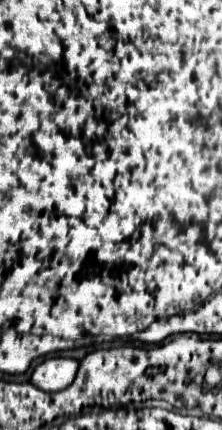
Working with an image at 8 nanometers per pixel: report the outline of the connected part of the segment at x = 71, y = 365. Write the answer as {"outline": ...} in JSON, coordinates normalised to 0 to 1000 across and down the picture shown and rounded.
{"outline":[[[207,835],[180,844],[144,867],[144,895],[162,895],[189,909],[279,909],[324,895],[351,867],[351,840],[342,835]]]}

